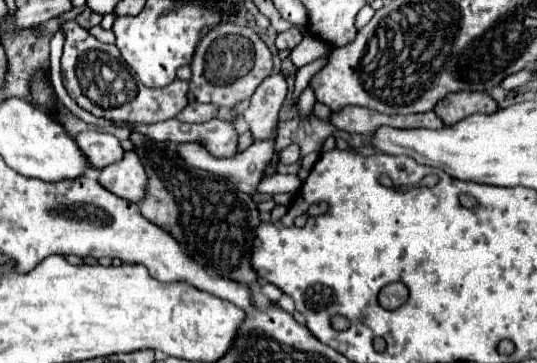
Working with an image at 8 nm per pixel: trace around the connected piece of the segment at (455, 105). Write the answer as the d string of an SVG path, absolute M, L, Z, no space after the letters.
M486 92L448 94L434 108L436 116L446 126L452 126L452 124L456 124L456 122L460 122L460 120L464 120L466 116L472 116L472 114L494 114L496 110L498 110L498 104Z

